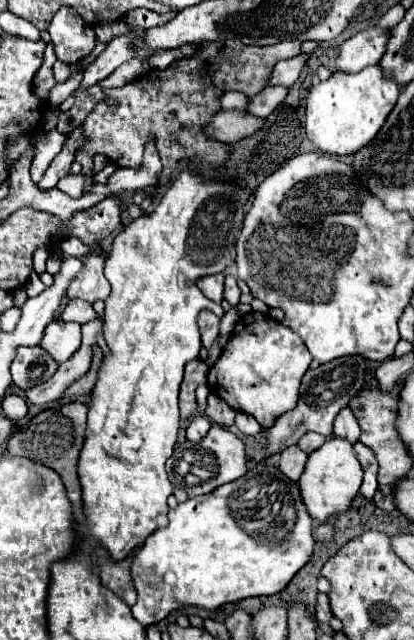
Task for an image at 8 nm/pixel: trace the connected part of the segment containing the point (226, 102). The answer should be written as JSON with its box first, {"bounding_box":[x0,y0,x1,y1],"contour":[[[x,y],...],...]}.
{"bounding_box":[221,92,248,111],"contour":[[[226,92],[225,95],[221,97],[221,107],[222,109],[238,109],[246,111],[248,108],[248,99],[247,96],[240,92]]]}

